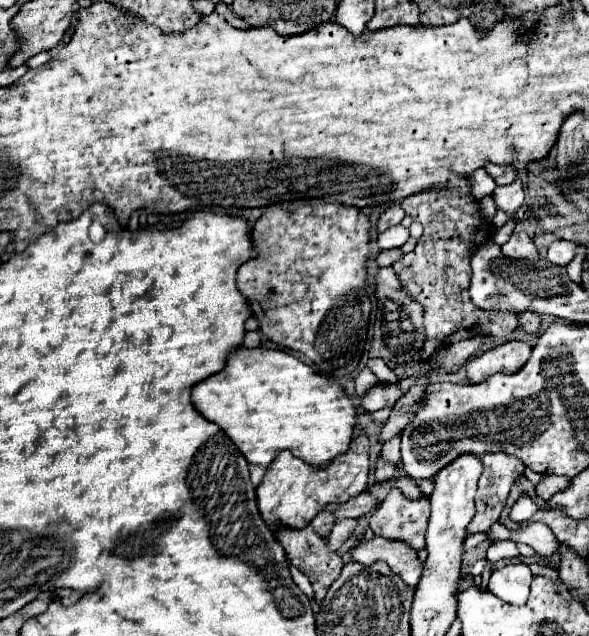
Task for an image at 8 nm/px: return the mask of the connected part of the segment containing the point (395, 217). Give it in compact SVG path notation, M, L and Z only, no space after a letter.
M392 204L392 206L390 206L390 208L380 216L378 230L380 230L380 232L384 232L386 228L400 224L400 222L402 222L402 218L404 218L404 210L402 210L402 206L400 206L400 204Z

